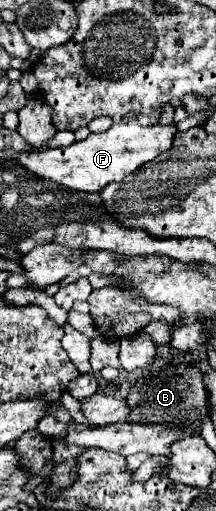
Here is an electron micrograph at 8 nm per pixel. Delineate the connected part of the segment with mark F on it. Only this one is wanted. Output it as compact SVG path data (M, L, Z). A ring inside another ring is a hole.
M126 115L118 125L112 125L104 133L90 133L88 139L76 141L64 149L40 149L34 153L24 153L18 157L18 163L28 167L28 171L52 179L74 191L100 193L108 183L122 181L128 173L134 173L148 161L156 159L160 153L172 147L176 135L176 123L168 125L140 125L134 115Z

